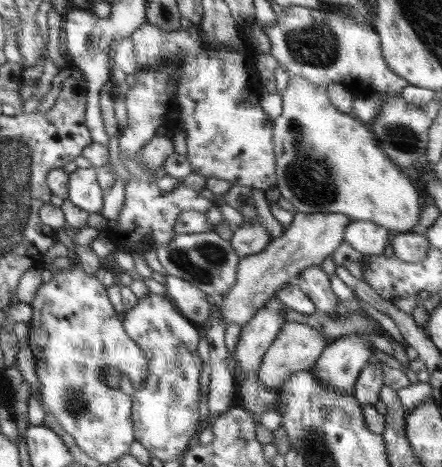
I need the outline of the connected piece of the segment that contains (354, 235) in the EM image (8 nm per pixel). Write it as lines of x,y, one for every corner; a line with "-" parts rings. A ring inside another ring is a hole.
353,220
344,229
344,241
353,249
369,255
384,253
393,235
388,229
370,221

